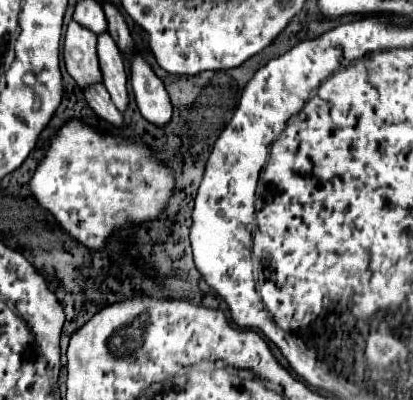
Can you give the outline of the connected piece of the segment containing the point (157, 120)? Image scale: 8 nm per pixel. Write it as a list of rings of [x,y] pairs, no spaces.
[[[138,50],[132,54],[130,72],[132,72],[130,84],[142,116],[156,126],[168,124],[172,118],[170,96],[164,88],[164,82],[154,74],[150,64],[144,60],[144,56]]]

